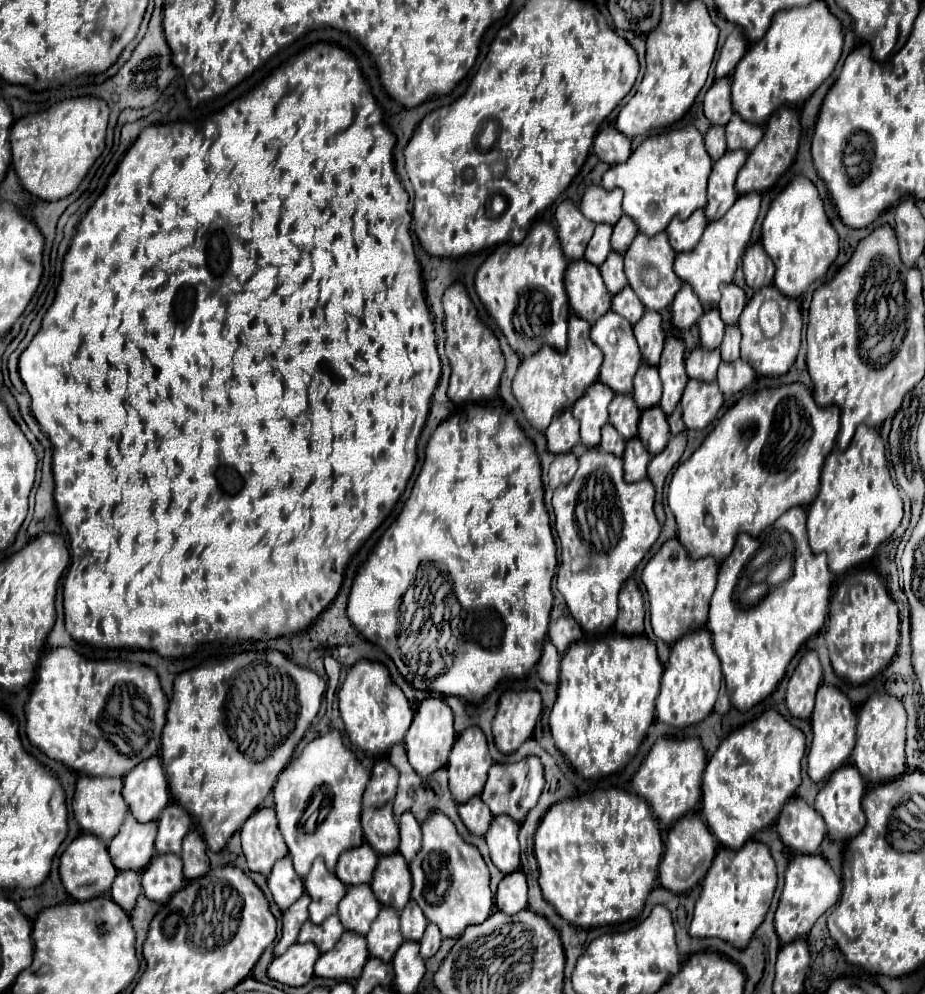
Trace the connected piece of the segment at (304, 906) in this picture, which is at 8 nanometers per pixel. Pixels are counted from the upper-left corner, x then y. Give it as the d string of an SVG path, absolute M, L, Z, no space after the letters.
M304 893L290 909L284 911L284 915L282 915L282 937L274 947L274 955L282 955L298 939L300 927L308 919L308 905L310 905L310 895Z

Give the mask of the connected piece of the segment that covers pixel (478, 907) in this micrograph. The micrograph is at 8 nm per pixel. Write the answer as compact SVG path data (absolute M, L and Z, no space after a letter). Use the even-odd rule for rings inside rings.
M430 811L430 815L422 821L422 847L410 861L410 873L412 899L420 903L426 919L436 923L444 937L460 937L468 925L482 923L494 911L490 873L480 851L460 837L452 819L442 811ZM438 885L444 885L446 891L440 901L430 903L426 899L428 887Z

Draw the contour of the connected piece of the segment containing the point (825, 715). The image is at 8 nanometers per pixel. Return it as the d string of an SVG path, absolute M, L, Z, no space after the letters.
M822 683L818 693L816 693L816 707L812 713L812 747L808 755L808 775L812 781L822 781L828 779L828 775L836 769L842 767L852 753L854 741L856 741L856 711L848 695L844 695L838 687Z

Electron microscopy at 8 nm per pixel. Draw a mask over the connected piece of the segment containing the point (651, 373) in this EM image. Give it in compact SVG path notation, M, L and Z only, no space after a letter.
M642 363L640 369L636 371L634 391L632 391L636 405L640 405L642 409L654 407L654 405L658 405L660 395L662 395L662 383L660 383L660 375L658 375L658 367Z

